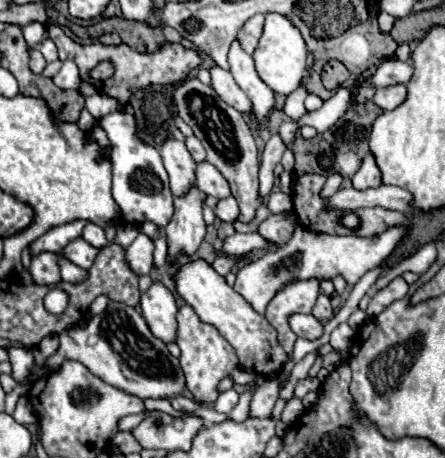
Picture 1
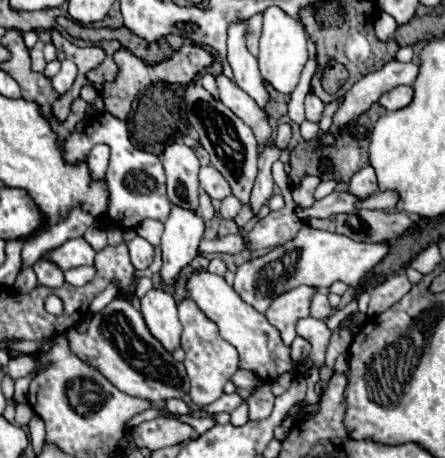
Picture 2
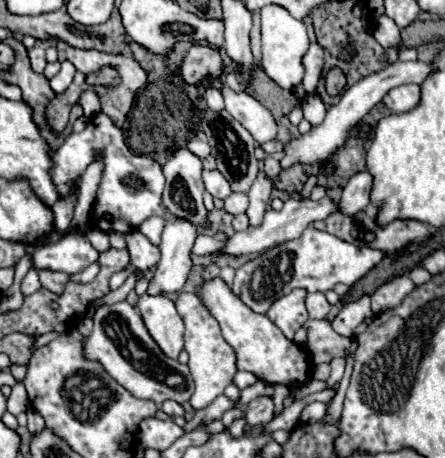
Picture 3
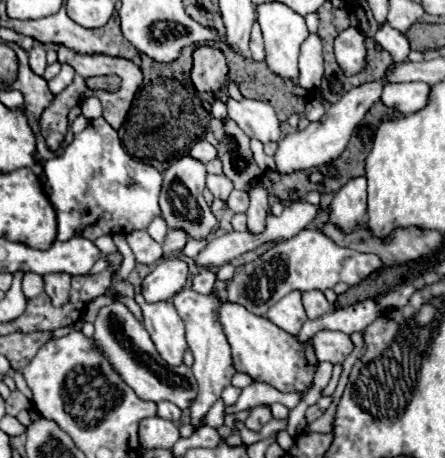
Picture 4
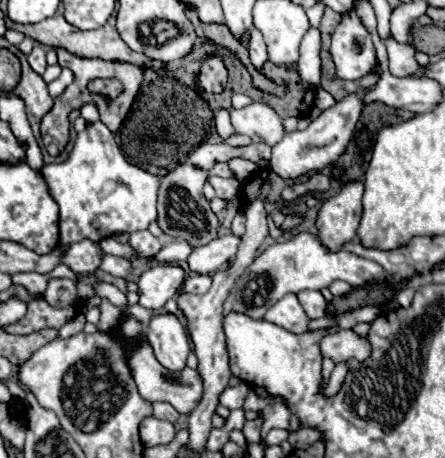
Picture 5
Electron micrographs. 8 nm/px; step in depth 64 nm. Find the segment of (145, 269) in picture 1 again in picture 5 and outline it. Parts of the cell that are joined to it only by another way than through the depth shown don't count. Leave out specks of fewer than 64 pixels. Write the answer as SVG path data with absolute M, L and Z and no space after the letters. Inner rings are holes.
M148 230L132 232L132 234L130 234L128 244L134 248L134 252L136 252L138 256L148 258L148 260L152 260L152 258L160 252L160 248L162 248L160 240L158 240L158 238L154 238Z

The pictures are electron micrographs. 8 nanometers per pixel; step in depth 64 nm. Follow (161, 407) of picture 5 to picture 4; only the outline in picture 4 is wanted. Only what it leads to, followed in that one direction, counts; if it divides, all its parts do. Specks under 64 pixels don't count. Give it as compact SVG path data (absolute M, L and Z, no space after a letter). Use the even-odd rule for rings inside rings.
M160 402L160 404L158 404L158 416L160 416L160 418L178 422L178 420L180 420L180 414L182 414L182 410L176 408L176 404L172 404L172 402Z

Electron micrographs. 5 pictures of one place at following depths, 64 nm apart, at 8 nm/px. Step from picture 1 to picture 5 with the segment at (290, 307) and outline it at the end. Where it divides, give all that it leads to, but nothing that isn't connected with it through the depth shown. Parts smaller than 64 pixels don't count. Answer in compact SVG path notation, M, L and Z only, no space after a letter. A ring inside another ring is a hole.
M288 294L282 300L278 300L272 308L268 308L264 320L278 324L280 328L292 332L292 334L304 334L308 328L308 316L304 308L298 302L296 294Z

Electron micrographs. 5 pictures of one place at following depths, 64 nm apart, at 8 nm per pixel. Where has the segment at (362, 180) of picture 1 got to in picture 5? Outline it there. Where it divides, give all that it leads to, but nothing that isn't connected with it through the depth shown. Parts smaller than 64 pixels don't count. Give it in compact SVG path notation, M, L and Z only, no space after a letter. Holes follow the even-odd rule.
M360 180L350 182L320 208L316 226L320 230L320 240L330 250L340 250L344 242L356 238L362 216L362 196L364 184Z

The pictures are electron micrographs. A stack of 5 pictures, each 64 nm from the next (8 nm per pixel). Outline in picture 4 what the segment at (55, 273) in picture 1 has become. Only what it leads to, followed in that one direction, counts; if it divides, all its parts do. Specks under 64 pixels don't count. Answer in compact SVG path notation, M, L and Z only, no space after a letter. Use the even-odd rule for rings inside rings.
M48 274L42 276L46 294L52 298L54 306L62 306L68 302L68 290L70 290L70 276L68 274Z

